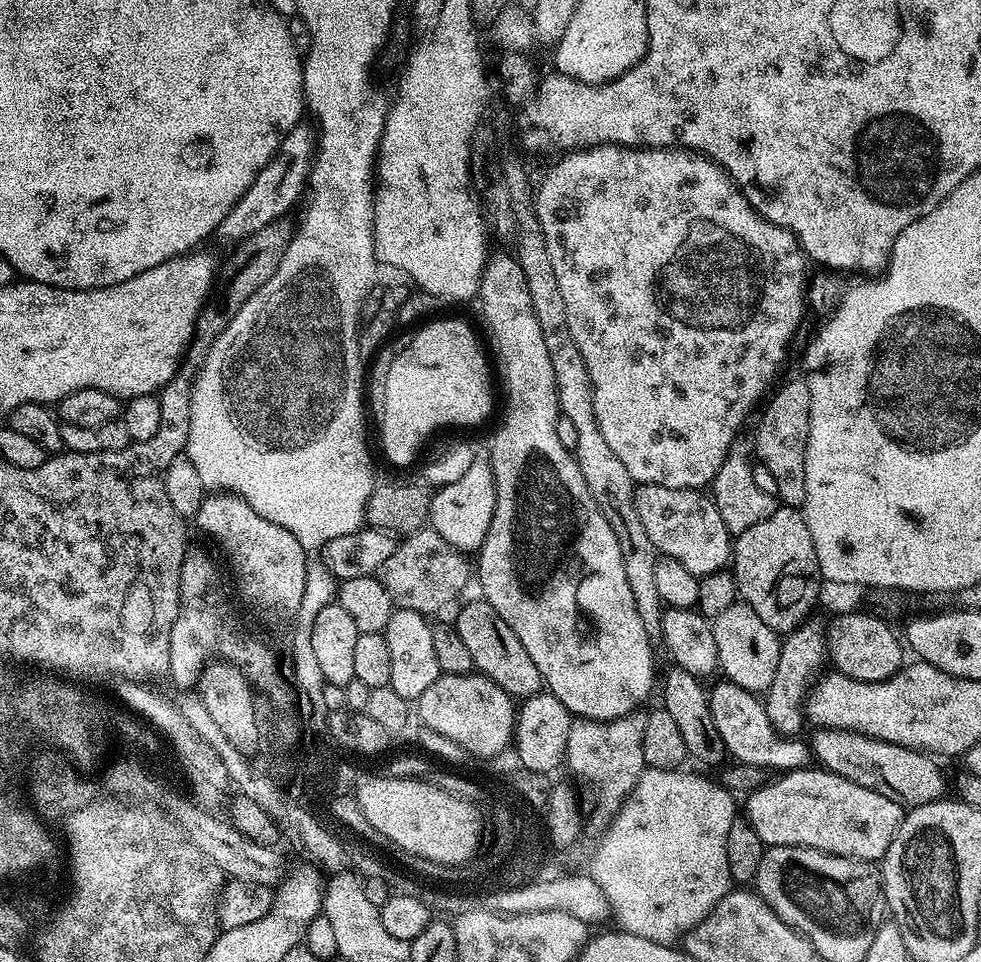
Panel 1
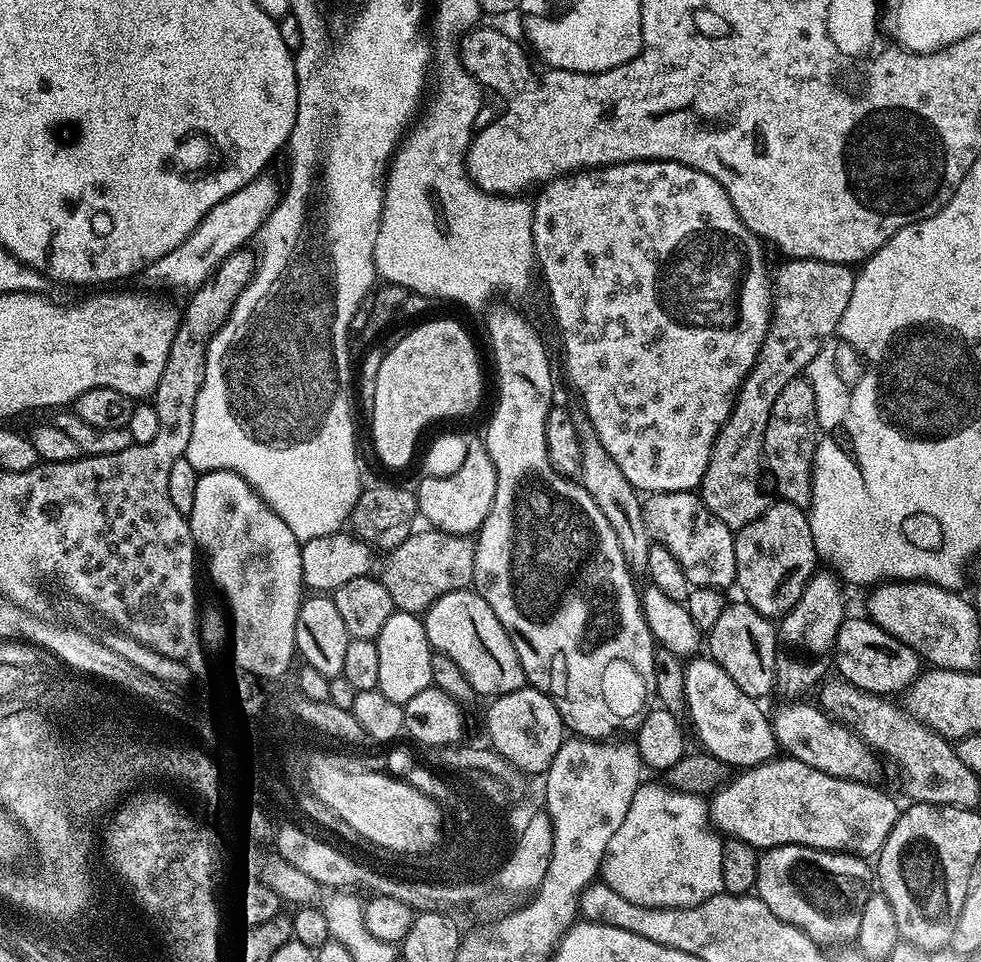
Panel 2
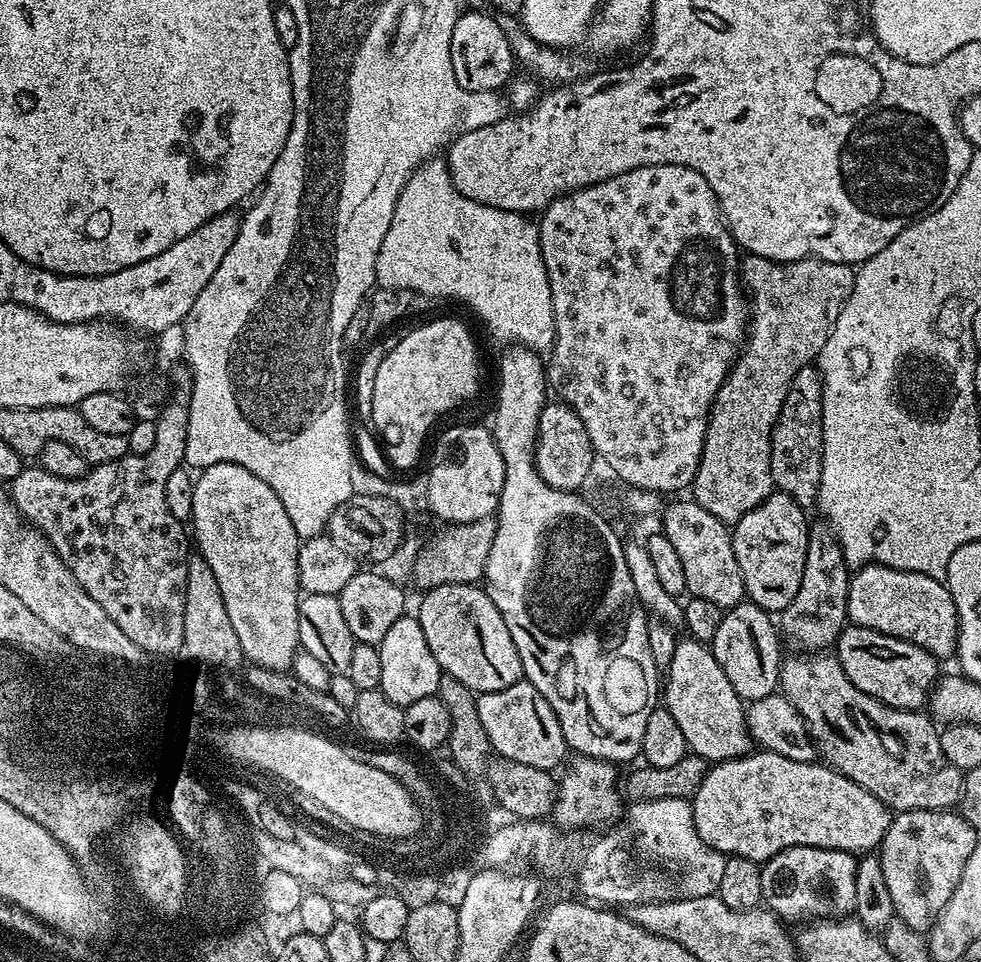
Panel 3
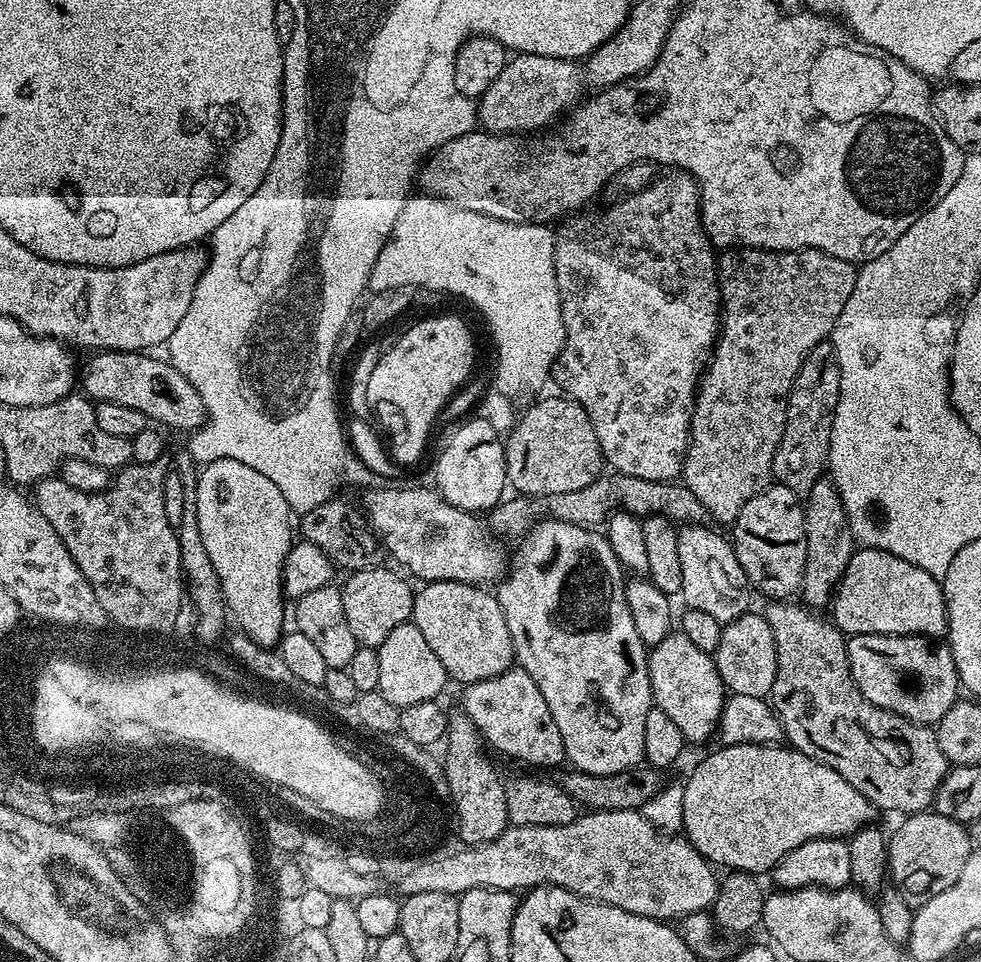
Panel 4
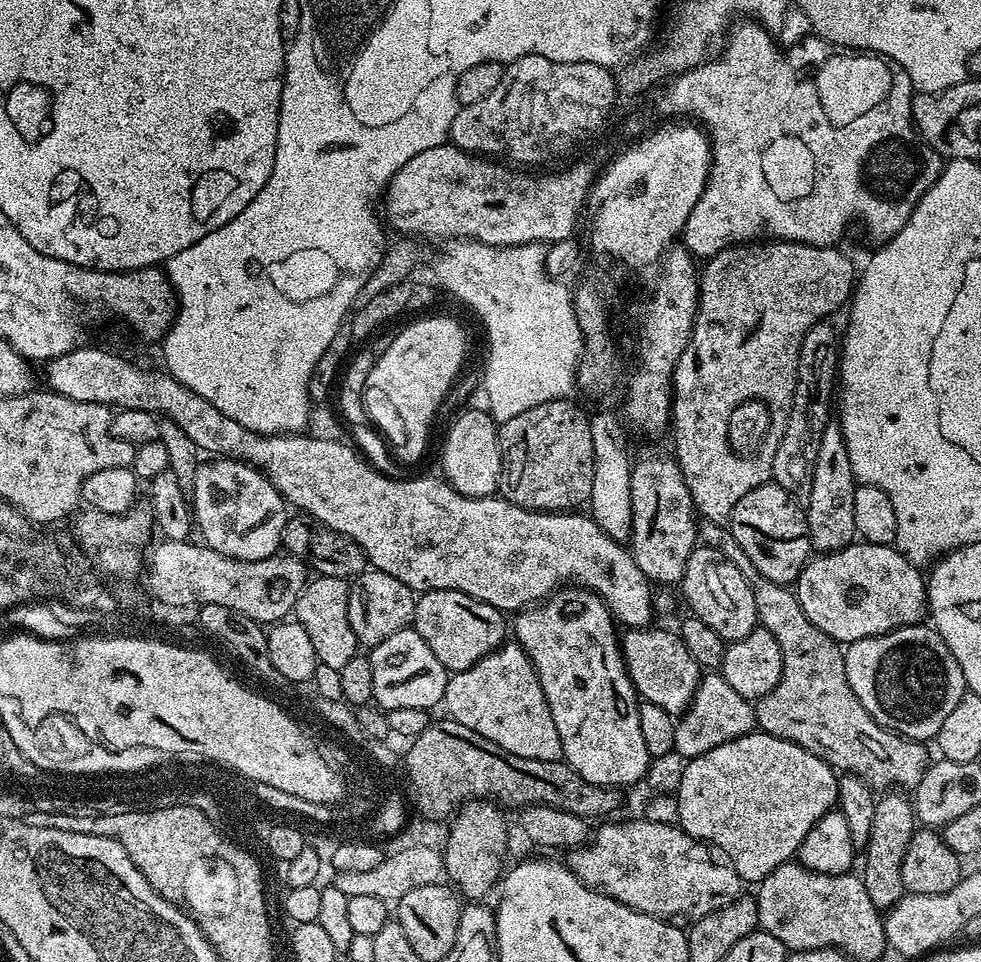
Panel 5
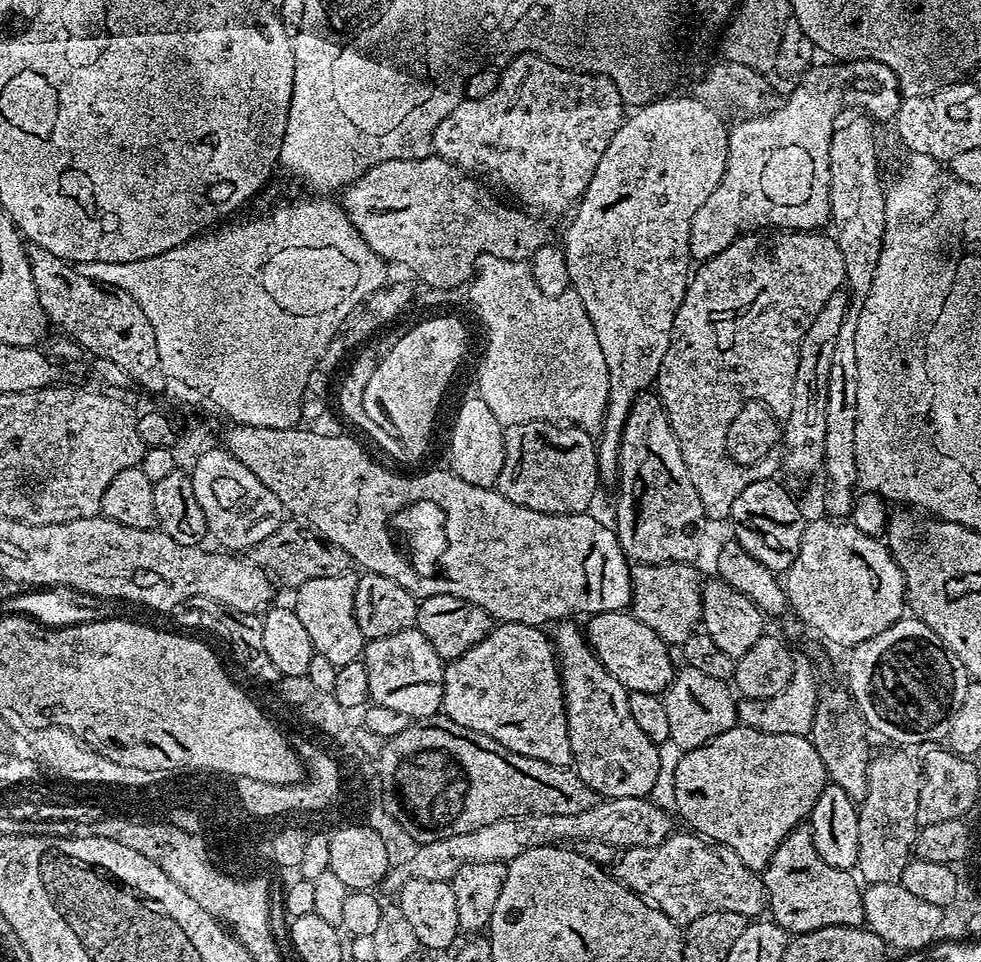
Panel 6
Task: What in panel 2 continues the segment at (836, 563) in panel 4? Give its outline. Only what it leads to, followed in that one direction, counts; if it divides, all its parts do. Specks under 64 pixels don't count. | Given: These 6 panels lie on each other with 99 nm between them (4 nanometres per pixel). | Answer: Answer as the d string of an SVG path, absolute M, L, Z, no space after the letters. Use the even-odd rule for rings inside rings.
M817 570L813 572L812 577L806 582L806 590L802 590L802 598L798 598L798 602L788 613L779 617L779 643L783 645L783 647L785 644L786 647L793 648L793 650L796 651L784 652L784 650L780 650L776 653L776 687L774 689L774 696L775 699L780 699L780 702L796 702L801 698L807 697L804 695L806 695L812 687L815 689L817 685L825 679L825 677L823 678L823 662L820 660L804 660L804 656L824 656L827 652L829 655L829 653L835 649L836 635L842 626L842 622L846 618L846 612L844 612L844 596L840 593L840 588L842 589L842 584L835 572L831 570Z

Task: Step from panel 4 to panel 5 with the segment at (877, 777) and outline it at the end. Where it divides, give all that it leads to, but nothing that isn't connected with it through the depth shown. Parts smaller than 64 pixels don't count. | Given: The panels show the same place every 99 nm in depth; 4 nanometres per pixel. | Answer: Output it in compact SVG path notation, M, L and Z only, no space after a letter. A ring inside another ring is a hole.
M744 564L742 578L750 582L754 593L759 627L774 634L782 650L782 678L778 686L755 701L756 728L810 750L833 770L862 778L873 790L915 789L930 763L924 749L927 747L921 741L883 728L858 702L846 678L841 645L806 618L806 610L802 610L791 587L770 582L770 578L758 574L756 568L748 568L748 564Z

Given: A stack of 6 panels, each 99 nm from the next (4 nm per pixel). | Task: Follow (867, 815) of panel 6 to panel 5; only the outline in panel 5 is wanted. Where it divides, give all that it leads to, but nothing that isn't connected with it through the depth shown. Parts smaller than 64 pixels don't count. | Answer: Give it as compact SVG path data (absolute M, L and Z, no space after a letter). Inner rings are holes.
M888 790L877 799L874 830L870 832L868 847L862 852L864 856L862 879L870 898L881 910L893 908L906 894L902 882L902 858L906 858L906 846L910 846L910 838L918 830L918 821L913 801L909 797L907 800L904 796L907 795L896 790Z

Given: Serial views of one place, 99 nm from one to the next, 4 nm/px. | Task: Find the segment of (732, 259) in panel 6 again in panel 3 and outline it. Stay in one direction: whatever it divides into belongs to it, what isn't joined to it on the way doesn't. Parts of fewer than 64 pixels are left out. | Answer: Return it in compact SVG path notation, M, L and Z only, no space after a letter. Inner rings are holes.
M751 254L743 257L742 284L750 297L750 319L746 339L740 355L736 357L736 363L728 371L724 384L718 390L716 401L712 404L698 470L690 485L691 495L696 503L710 510L710 514L714 514L714 518L718 518L723 524L735 526L742 514L750 514L754 506L758 506L766 497L772 495L772 431L778 422L782 402L786 402L786 394L794 374L809 367L819 357L822 346L826 346L826 338L832 333L834 322L838 322L838 314L842 314L842 306L846 306L850 290L854 290L855 281L856 273L850 264L826 262L815 258L781 262Z

